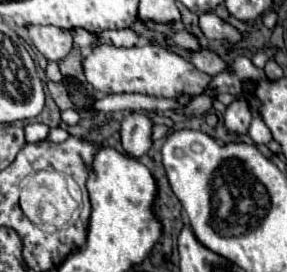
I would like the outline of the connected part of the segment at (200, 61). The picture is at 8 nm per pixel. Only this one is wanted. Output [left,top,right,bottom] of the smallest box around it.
[188,47,230,75]

